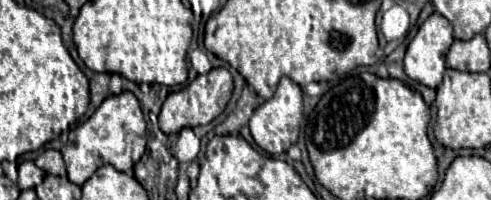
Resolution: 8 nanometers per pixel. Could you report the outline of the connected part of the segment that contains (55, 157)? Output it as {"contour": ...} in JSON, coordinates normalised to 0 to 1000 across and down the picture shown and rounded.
{"contour":[[[90,750],[77,790],[73,790],[73,830],[86,840],[98,870],[110,880],[134,880],[134,840],[130,840],[130,800],[126,770],[118,750]]]}

